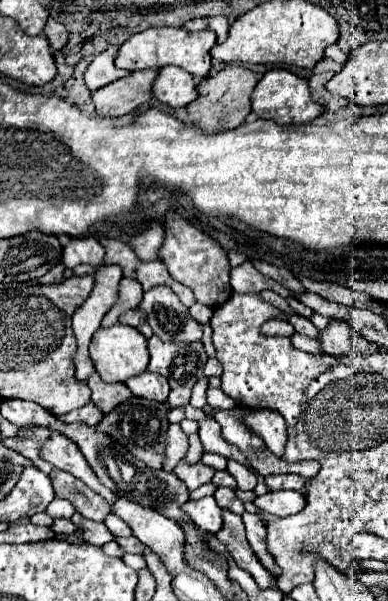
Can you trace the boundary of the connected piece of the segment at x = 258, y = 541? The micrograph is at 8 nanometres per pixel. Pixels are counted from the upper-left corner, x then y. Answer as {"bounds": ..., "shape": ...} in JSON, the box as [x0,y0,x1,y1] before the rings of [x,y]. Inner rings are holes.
{"bounds":[242,513,278,575],"shape":[[[244,513],[242,521],[246,525],[246,537],[248,537],[254,553],[258,555],[260,563],[268,571],[272,571],[276,575],[278,573],[278,565],[274,563],[274,557],[270,555],[270,551],[266,547],[266,527],[262,527],[262,521],[258,519],[258,515],[252,515],[252,513]]]}

